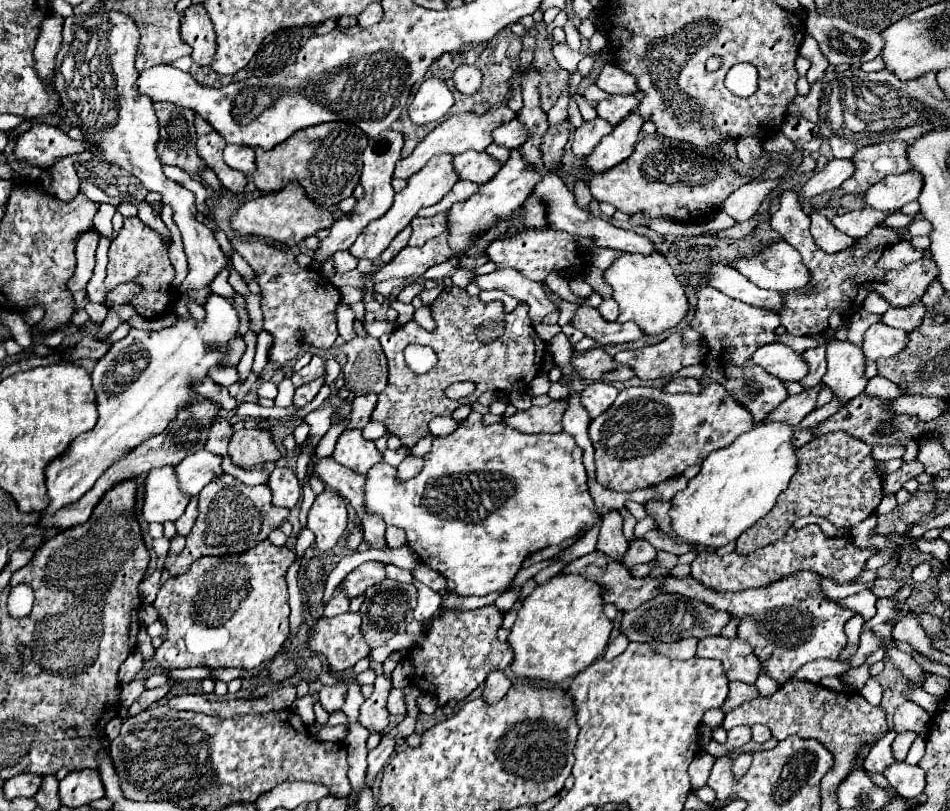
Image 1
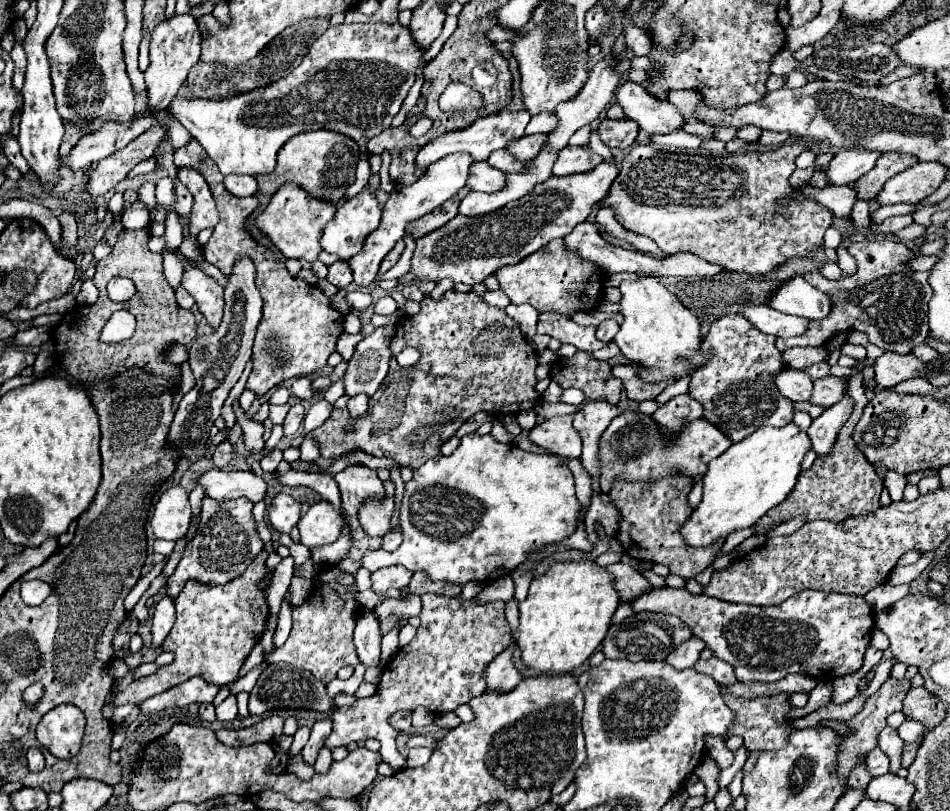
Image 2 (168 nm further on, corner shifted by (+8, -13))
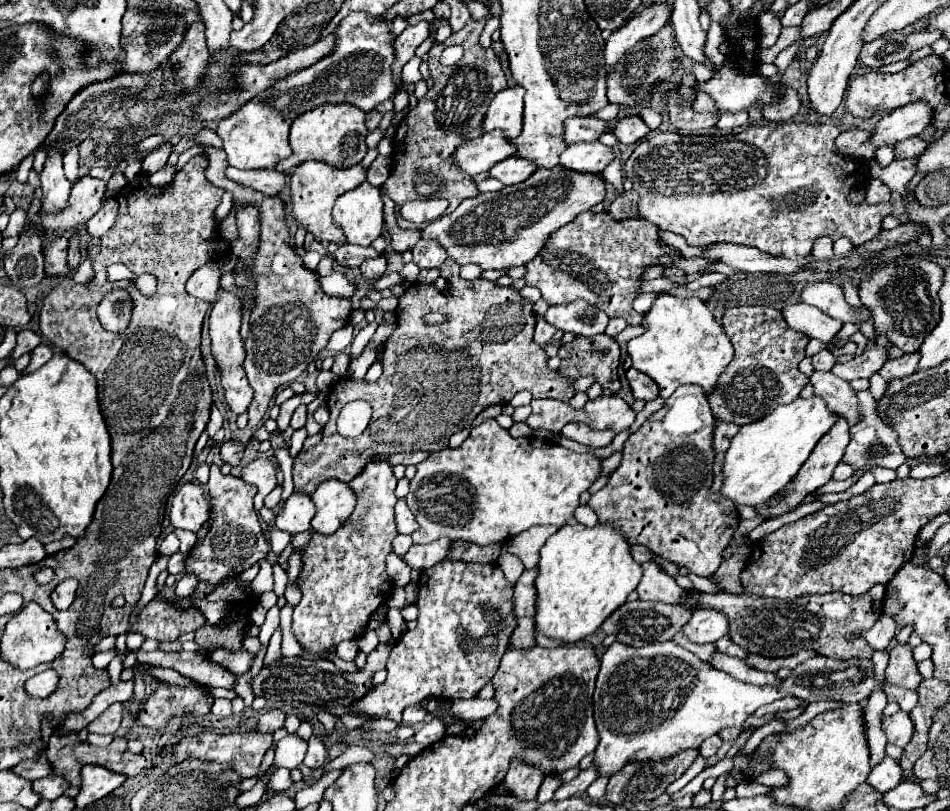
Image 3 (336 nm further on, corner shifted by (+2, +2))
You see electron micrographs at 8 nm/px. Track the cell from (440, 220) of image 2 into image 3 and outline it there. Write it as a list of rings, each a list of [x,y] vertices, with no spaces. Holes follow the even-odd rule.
[[[469,18],[460,31],[450,35],[448,43],[450,45],[460,43],[464,50],[462,59],[454,67],[444,67],[438,63],[440,53],[436,47],[432,47],[428,51],[428,55],[430,55],[428,65],[430,65],[430,75],[432,75],[434,87],[428,89],[424,99],[420,99],[418,105],[402,119],[402,123],[396,131],[396,137],[394,137],[392,175],[384,183],[384,193],[396,203],[396,221],[398,221],[398,227],[402,227],[402,229],[422,229],[424,227],[424,225],[408,223],[400,215],[400,205],[404,201],[420,199],[420,195],[414,193],[416,189],[412,185],[418,169],[422,173],[434,173],[442,179],[444,189],[438,193],[438,197],[444,197],[450,203],[446,213],[454,211],[464,199],[480,193],[476,183],[472,181],[472,177],[460,173],[460,169],[454,165],[452,155],[454,155],[454,149],[458,149],[458,145],[462,145],[462,141],[472,141],[474,137],[482,135],[482,117],[486,117],[486,109],[488,109],[490,101],[494,99],[494,95],[498,91],[506,89],[506,77],[504,77],[504,71],[502,71],[494,51],[491,47],[483,48],[479,42],[485,23],[486,19],[472,21],[472,18]],[[460,35],[464,35],[464,39],[460,39]],[[466,179],[470,183],[462,183]]]

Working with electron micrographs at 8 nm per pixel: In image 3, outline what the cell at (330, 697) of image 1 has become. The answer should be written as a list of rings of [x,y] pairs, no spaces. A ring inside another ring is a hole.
[[[312,737],[308,743],[308,753],[304,757],[304,765],[310,769],[318,769],[326,763],[326,757],[328,757],[328,751],[324,747],[322,737]]]

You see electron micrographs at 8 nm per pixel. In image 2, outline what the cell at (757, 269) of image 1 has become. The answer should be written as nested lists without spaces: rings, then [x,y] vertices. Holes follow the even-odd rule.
[[[802,276],[784,280],[784,284],[776,288],[776,292],[772,292],[768,306],[782,314],[804,316],[808,320],[820,320],[830,312],[828,296],[810,286]]]

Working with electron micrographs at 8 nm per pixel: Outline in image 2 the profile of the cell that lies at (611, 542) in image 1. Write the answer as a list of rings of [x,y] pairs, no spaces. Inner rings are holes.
[[[608,564],[606,570],[608,570],[608,574],[614,576],[614,588],[620,592],[620,600],[624,600],[624,602],[630,602],[640,592],[652,588],[640,576],[640,572],[636,572],[634,568],[630,568],[626,564]]]

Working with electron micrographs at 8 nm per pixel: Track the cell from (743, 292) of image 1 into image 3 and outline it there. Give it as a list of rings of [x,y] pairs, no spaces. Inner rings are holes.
[[[798,303],[798,305],[784,307],[782,315],[792,329],[796,329],[800,333],[806,333],[806,337],[818,339],[828,347],[836,345],[836,335],[842,329],[842,323],[828,317],[820,309],[810,307],[806,303]]]

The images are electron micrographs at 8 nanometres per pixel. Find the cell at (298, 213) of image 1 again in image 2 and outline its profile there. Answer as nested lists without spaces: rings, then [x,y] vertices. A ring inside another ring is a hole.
[[[284,184],[272,196],[270,204],[256,216],[256,228],[286,256],[312,264],[320,254],[320,236],[324,226],[334,218],[334,204],[320,202],[300,190],[296,184]]]

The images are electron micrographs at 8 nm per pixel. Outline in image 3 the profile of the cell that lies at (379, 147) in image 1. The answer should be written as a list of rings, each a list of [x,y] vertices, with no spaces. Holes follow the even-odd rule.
[[[362,183],[360,187],[340,195],[334,205],[334,221],[344,229],[348,243],[368,247],[384,229],[380,189]]]

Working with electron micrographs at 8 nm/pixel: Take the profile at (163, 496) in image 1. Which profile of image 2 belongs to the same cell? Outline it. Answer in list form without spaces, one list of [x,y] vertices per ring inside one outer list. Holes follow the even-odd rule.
[[[172,486],[154,504],[150,526],[156,538],[174,542],[186,534],[190,518],[188,492],[182,486]]]

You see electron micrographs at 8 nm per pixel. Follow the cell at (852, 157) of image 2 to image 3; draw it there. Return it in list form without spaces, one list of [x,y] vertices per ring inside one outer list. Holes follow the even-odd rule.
[[[924,101],[908,103],[904,107],[898,107],[894,113],[886,115],[882,121],[878,121],[870,143],[874,147],[894,145],[908,137],[920,135],[932,121],[934,109],[930,109],[930,105],[926,105]]]

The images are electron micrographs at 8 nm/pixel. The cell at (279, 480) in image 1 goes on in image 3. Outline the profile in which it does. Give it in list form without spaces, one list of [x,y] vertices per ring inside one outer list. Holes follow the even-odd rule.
[[[294,493],[284,509],[278,513],[276,517],[276,527],[280,531],[286,531],[290,535],[296,535],[296,533],[302,533],[302,531],[310,531],[310,521],[314,519],[314,503],[308,495],[302,495],[302,493]]]

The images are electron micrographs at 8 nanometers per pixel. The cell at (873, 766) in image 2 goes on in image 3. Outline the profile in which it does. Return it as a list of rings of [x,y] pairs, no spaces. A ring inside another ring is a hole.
[[[898,711],[892,717],[884,717],[882,727],[884,727],[886,735],[888,735],[888,743],[898,745],[898,747],[904,747],[910,741],[912,731],[914,731],[910,715],[904,713],[904,711]]]

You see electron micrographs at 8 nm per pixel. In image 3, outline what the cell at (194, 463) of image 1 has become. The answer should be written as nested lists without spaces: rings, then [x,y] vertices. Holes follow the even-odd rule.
[[[258,457],[242,469],[242,479],[250,485],[258,487],[254,497],[254,509],[260,511],[264,507],[264,497],[276,487],[276,467],[270,459]]]

